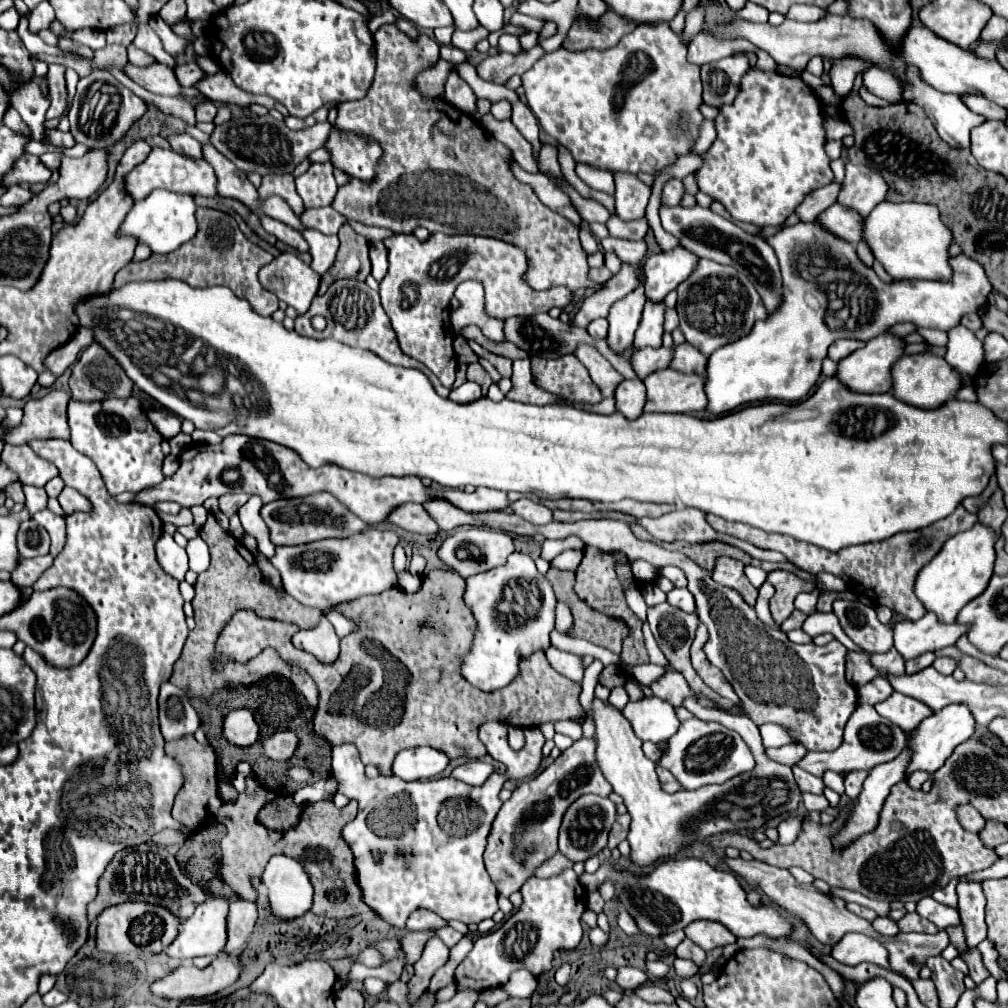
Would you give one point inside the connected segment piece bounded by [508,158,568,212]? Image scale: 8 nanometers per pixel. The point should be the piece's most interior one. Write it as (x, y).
(550, 195)

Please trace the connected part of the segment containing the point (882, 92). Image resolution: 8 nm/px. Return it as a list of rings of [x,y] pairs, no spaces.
[[[868,68],[864,72],[864,86],[888,102],[900,102],[902,100],[902,92],[900,92],[900,90],[904,90],[902,84],[884,70]]]

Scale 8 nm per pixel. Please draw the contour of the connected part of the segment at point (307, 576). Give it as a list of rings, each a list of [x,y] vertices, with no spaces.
[[[370,528],[364,534],[354,534],[344,540],[320,540],[304,546],[276,546],[270,562],[282,576],[284,590],[304,606],[324,610],[344,600],[362,598],[368,594],[384,592],[398,584],[392,554],[398,536],[390,530]]]

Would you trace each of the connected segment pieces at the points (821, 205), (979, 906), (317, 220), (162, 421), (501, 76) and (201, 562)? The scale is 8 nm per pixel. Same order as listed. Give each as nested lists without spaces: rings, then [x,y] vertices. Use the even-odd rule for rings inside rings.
[[[834,182],[834,184],[828,184],[820,190],[814,190],[798,208],[796,208],[796,214],[802,218],[802,222],[814,222],[826,208],[830,208],[832,204],[836,204],[836,198],[840,194],[840,188],[842,184],[840,182]]]
[[[960,882],[956,890],[966,944],[976,946],[980,940],[986,938],[986,924],[984,924],[986,898],[982,894],[982,886],[978,882]]]
[[[326,206],[326,208],[316,208],[316,210],[306,210],[302,214],[302,222],[306,226],[316,226],[316,230],[324,234],[338,234],[340,226],[346,224],[348,220],[334,208]]]
[[[156,408],[156,410],[148,410],[148,420],[154,424],[154,428],[164,436],[164,438],[172,438],[176,434],[180,434],[180,418],[176,418],[176,414],[164,410],[164,408]]]
[[[536,44],[532,50],[520,52],[520,54],[498,52],[496,56],[490,56],[482,64],[478,64],[476,70],[482,80],[504,84],[510,76],[514,76],[514,74],[522,76],[526,70],[530,70],[544,54],[546,54],[546,50],[540,44]]]
[[[196,536],[194,540],[188,542],[186,552],[188,552],[188,558],[190,558],[190,570],[206,570],[208,568],[210,554],[208,554],[206,542],[200,536]]]

